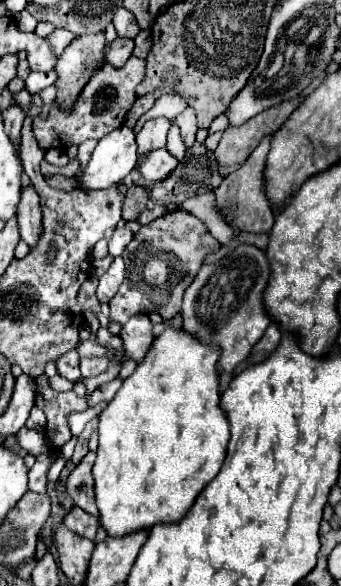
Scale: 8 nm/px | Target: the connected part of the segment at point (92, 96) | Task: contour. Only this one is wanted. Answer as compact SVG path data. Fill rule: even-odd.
M132 56L122 68L104 64L104 68L100 68L100 72L96 72L96 76L84 86L76 102L76 108L72 112L60 112L60 108L52 106L50 116L46 120L40 120L40 118L34 120L32 130L34 130L34 138L40 144L40 148L42 150L48 150L48 148L66 150L68 146L80 146L88 138L100 140L108 132L120 128L124 124L128 110L132 108L136 100L134 90L144 80L144 68L146 68L146 62L136 56Z

